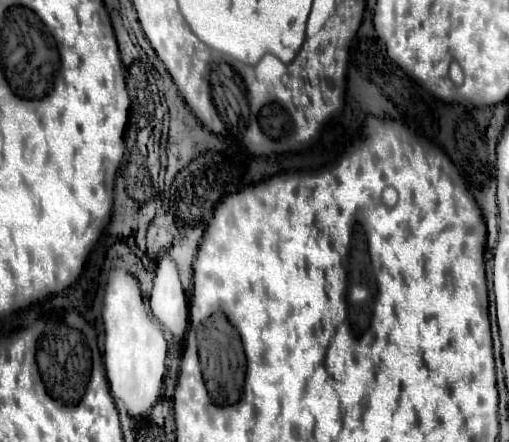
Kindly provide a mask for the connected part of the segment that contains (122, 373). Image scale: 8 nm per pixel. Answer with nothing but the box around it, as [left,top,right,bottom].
[103,269,167,421]

